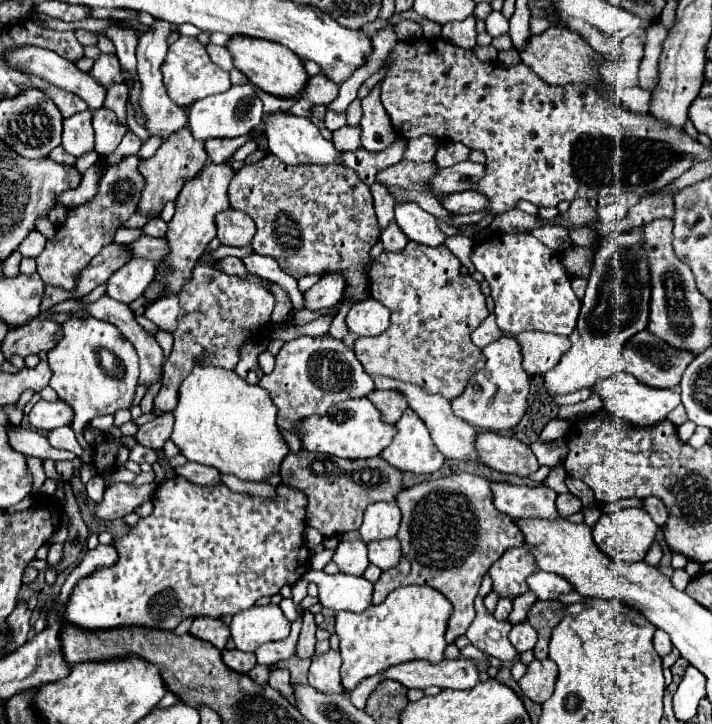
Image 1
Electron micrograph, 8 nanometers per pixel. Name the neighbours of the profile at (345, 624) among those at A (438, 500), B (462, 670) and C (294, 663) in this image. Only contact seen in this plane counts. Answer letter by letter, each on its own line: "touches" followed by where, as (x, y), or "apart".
A: touches (434, 589)
B: touches (412, 660)
C: apart

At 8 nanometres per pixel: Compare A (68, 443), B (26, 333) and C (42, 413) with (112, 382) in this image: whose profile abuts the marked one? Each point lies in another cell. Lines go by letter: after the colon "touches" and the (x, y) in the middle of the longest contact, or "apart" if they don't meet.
A: touches (77, 439)
B: touches (60, 340)
C: touches (71, 408)

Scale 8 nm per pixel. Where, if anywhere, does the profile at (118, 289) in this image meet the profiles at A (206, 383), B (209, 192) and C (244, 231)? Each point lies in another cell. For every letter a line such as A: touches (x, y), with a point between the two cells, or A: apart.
A: apart
B: touches (149, 285)
C: apart

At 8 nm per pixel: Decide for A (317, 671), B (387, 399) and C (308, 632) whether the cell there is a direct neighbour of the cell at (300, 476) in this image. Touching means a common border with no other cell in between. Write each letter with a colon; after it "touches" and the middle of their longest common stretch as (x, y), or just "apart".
A: apart
B: apart
C: apart

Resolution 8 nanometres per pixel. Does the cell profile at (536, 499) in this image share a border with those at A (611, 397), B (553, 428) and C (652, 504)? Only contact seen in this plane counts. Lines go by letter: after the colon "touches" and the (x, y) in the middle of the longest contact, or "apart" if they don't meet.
A: apart
B: apart
C: apart

